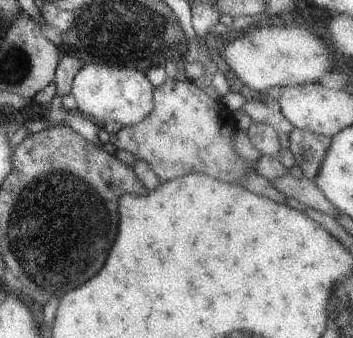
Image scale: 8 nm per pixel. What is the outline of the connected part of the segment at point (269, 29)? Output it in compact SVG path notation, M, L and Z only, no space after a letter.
M292 17L282 25L255 26L246 33L236 33L224 47L221 57L241 84L258 92L266 92L269 87L314 83L318 77L332 70L331 55L324 39L295 25Z

